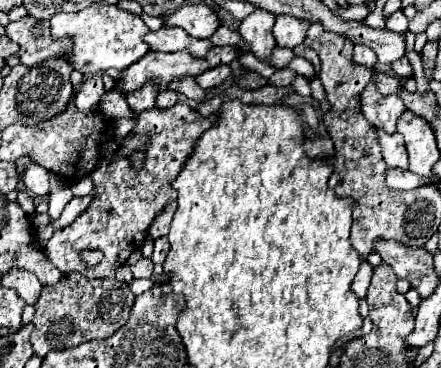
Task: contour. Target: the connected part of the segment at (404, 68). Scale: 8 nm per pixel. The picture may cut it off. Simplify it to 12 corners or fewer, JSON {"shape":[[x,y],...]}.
{"shape":[[406,57],[392,63],[392,71],[400,77],[412,77]]}

